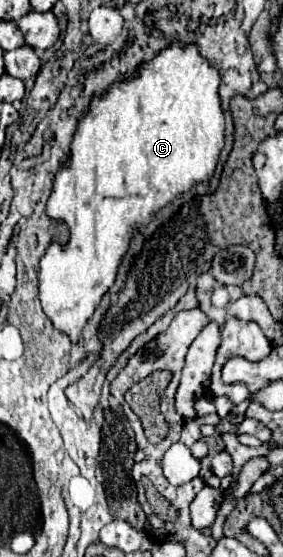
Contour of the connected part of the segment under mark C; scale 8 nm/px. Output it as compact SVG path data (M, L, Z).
M176 39L154 59L140 63L136 77L114 81L102 95L92 95L88 109L78 119L68 161L58 171L46 203L46 215L52 221L66 223L70 239L68 243L52 241L46 247L38 273L42 311L54 329L68 335L74 345L82 343L84 325L92 319L104 293L116 283L118 269L132 243L132 231L148 225L162 207L188 193L194 185L206 185L214 177L226 129L218 87L220 73L200 55L198 45Z

